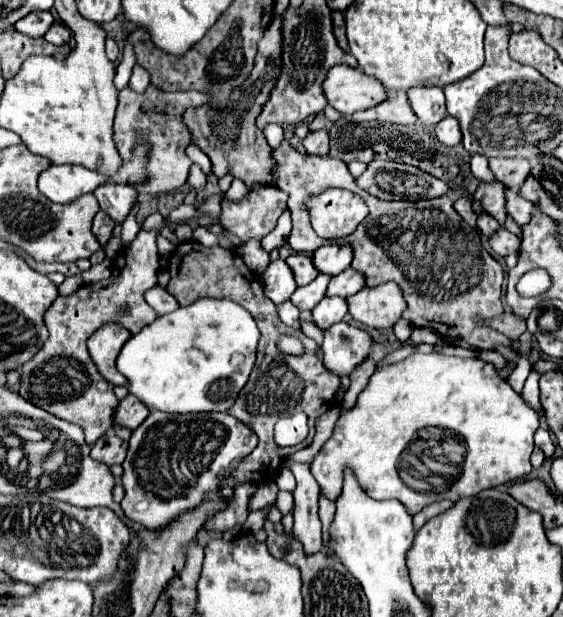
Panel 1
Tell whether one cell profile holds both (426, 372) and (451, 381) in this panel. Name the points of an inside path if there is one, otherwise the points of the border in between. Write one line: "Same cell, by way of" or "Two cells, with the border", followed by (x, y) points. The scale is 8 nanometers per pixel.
Same cell, by way of (439, 383)

